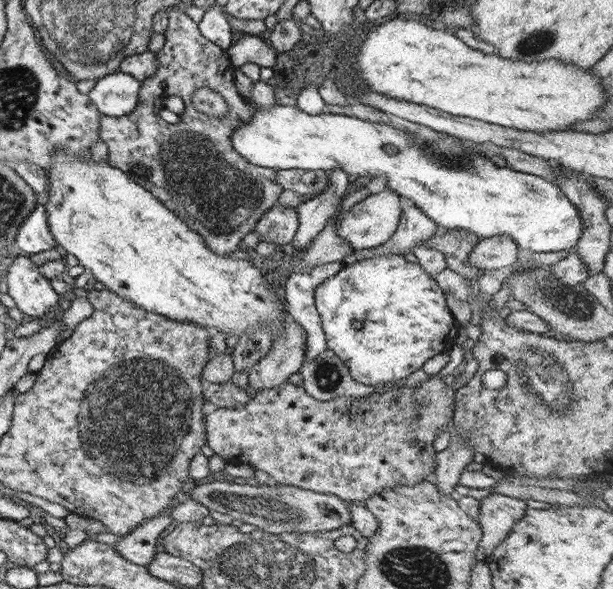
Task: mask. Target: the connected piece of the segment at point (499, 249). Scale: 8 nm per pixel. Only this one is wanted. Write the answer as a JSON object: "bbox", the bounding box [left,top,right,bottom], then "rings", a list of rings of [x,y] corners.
{"bbox":[470,235,519,271],"rings":[[[508,235],[481,239],[470,253],[472,266],[484,271],[510,266],[517,261],[519,246]]]}

